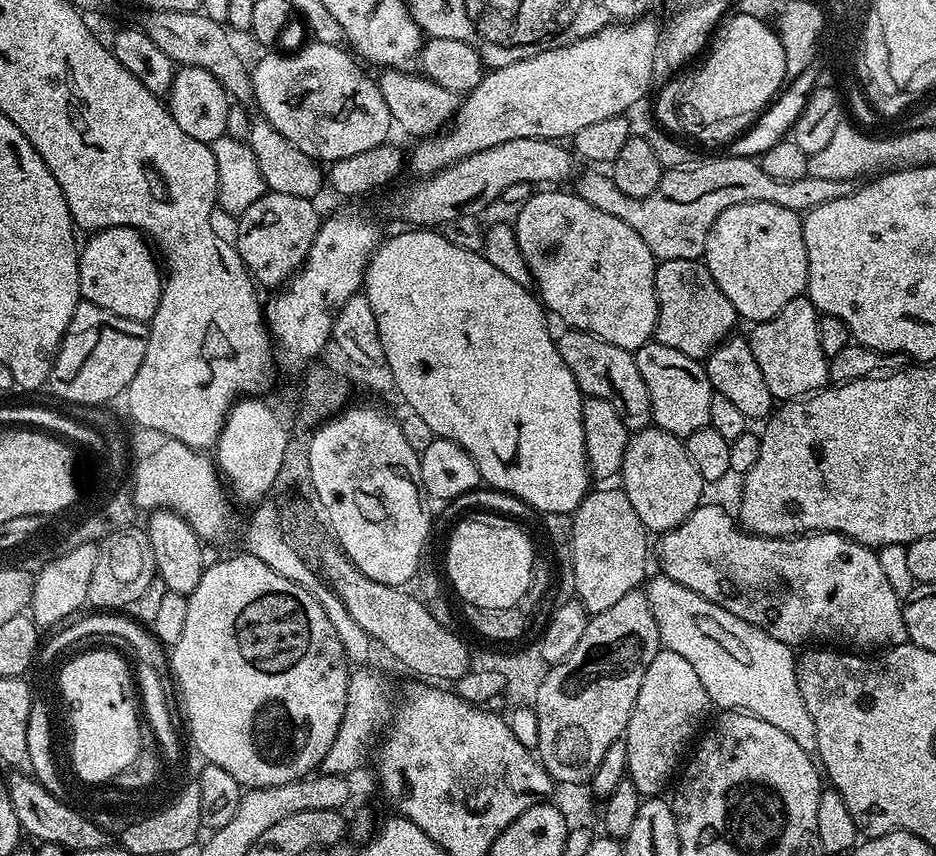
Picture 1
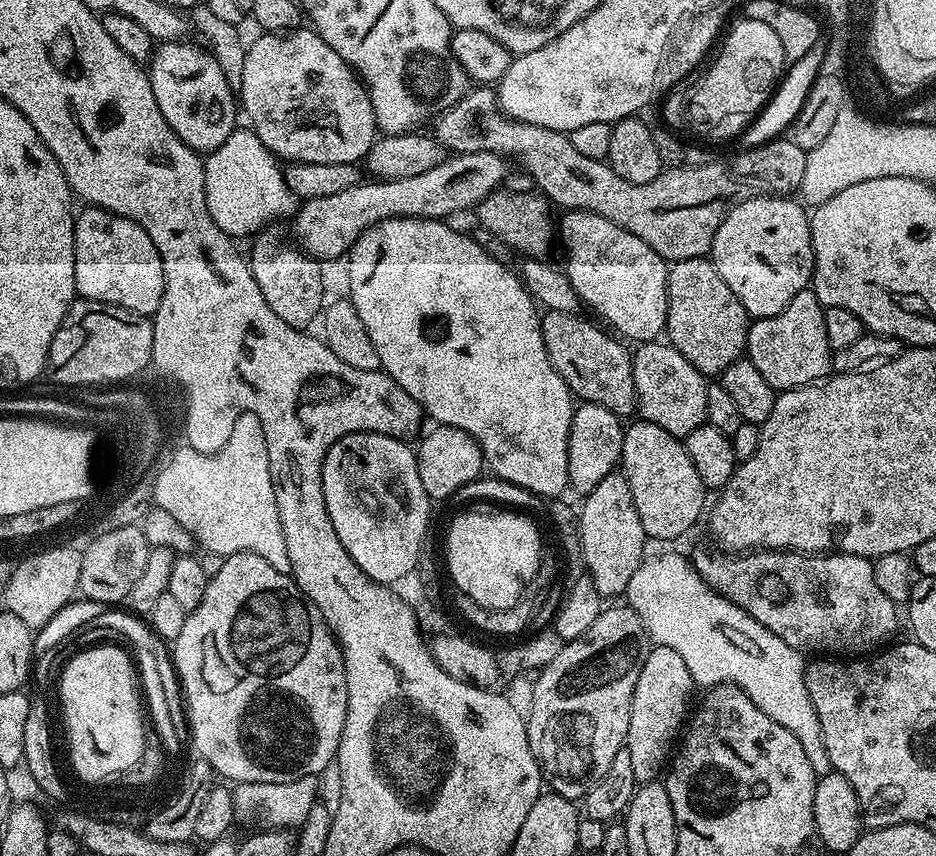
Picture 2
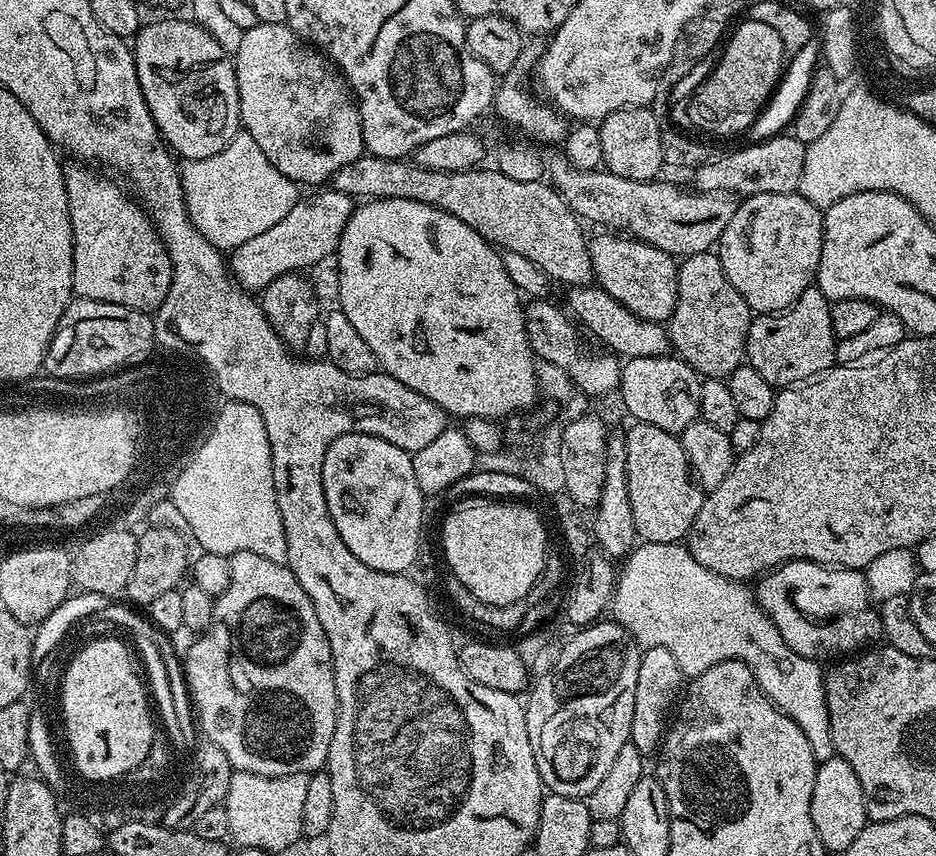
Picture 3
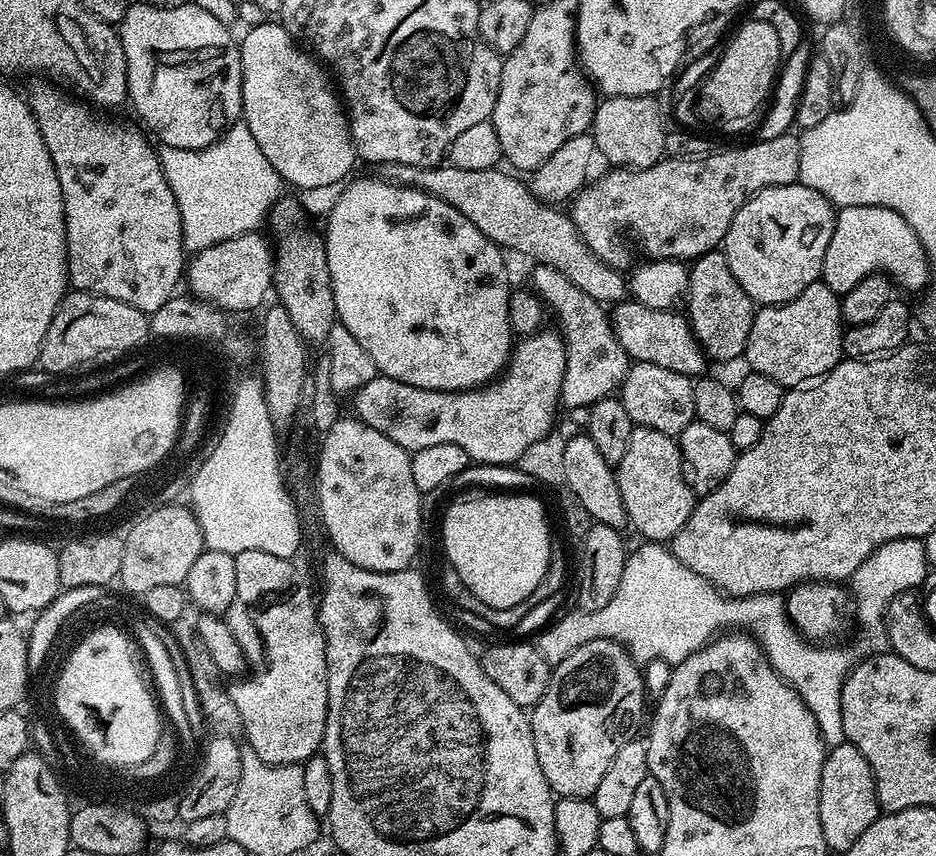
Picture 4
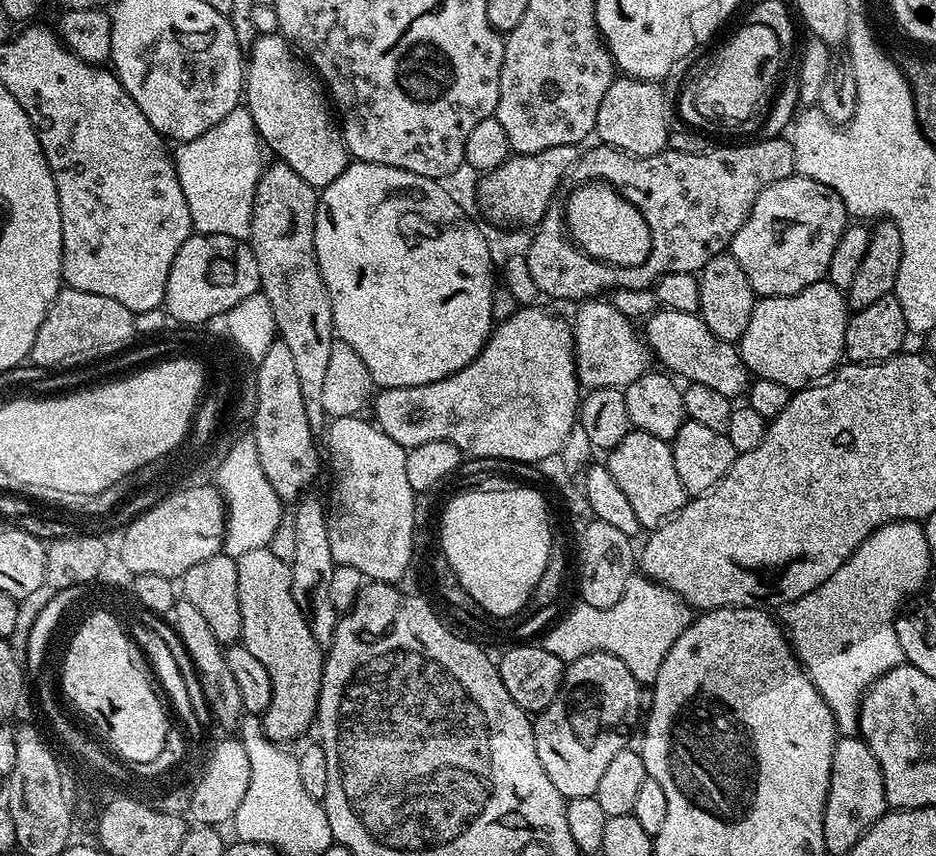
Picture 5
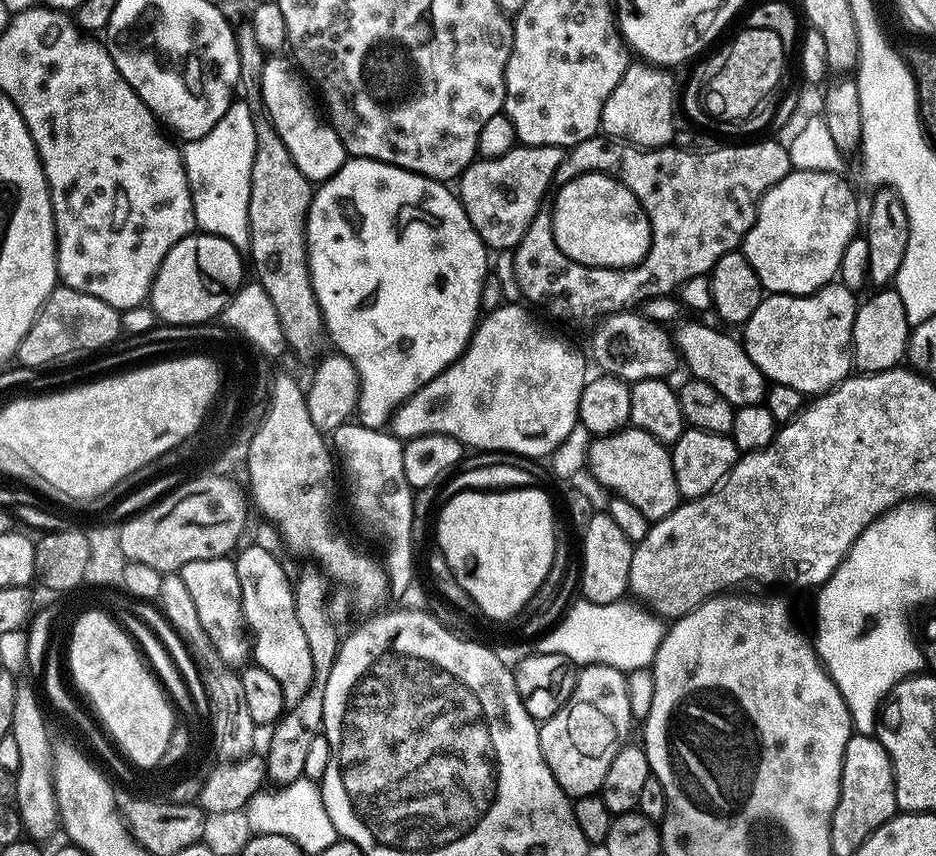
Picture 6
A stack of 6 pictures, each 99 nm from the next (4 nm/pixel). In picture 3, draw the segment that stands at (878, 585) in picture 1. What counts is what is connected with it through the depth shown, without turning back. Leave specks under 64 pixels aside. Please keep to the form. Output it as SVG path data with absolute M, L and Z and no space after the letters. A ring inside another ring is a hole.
M791 560L759 577L754 591L760 608L775 622L778 634L782 634L786 646L790 646L794 654L802 654L817 662L836 662L863 653L881 639L880 613L868 589L867 575L861 569L816 564L813 560Z

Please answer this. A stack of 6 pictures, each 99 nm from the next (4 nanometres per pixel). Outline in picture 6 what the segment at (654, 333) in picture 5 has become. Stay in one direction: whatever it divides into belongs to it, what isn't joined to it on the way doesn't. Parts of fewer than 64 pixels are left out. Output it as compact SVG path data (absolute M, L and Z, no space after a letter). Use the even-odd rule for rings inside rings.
M684 324L674 332L674 342L682 355L682 364L689 368L695 379L706 382L736 408L765 403L770 381L754 366L750 354L746 354L743 343L708 324Z

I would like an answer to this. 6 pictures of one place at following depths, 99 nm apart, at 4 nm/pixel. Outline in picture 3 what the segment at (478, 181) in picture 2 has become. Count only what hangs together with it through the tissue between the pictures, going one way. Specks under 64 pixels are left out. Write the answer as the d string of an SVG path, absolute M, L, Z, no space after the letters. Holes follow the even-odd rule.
M324 190L313 191L316 192L313 196L301 195L294 210L290 210L282 222L250 238L250 242L242 242L242 246L231 249L226 263L233 280L244 291L259 294L266 286L270 286L270 282L274 282L274 278L304 270L300 268L312 268L322 263L327 256L328 259L335 257L342 230L346 230L346 222L350 222L354 200L341 192L320 191Z

